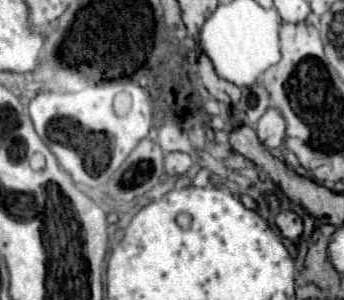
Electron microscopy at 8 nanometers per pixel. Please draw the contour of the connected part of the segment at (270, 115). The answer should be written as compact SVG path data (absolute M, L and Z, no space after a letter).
M268 108L258 122L258 138L268 150L278 150L286 136L286 120L276 108Z

